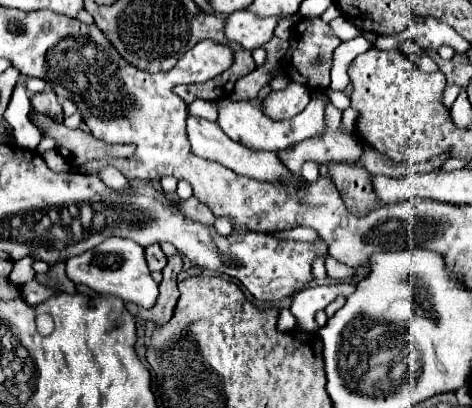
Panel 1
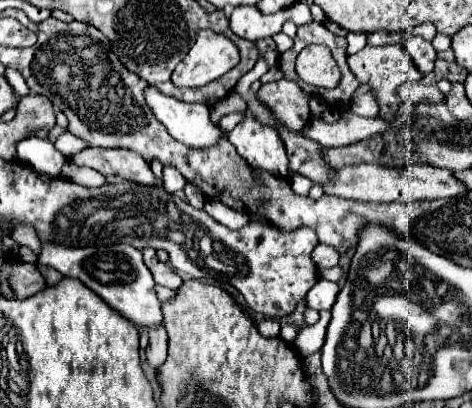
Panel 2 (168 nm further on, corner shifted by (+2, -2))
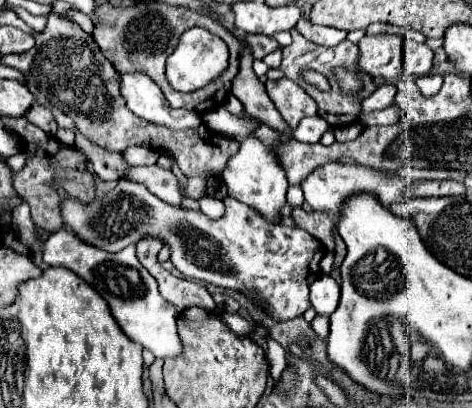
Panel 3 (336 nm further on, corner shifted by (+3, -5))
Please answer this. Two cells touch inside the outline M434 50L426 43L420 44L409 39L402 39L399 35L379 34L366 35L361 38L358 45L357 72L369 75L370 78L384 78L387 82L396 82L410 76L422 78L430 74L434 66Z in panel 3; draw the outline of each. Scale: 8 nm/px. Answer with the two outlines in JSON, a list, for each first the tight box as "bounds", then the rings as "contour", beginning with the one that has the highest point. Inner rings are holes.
[{"bounds":[357,35,404,82],"contour":[[[366,35],[358,45],[357,72],[396,82],[404,78],[403,41],[399,35]]]},{"bounds":[403,40,434,78],"contour":[[[413,40],[403,41],[403,76],[422,78],[430,74],[434,66],[434,50],[426,43],[420,44]]]}]

